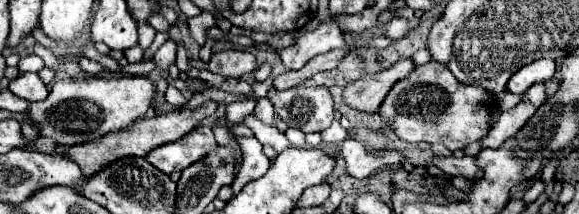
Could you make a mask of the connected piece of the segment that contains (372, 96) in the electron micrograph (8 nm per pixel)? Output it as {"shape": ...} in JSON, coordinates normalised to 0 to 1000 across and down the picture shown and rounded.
{"shape":[[[703,271],[703,280],[689,280],[686,299],[679,299],[675,318],[661,327],[661,336],[627,355],[623,374],[617,374],[596,411],[596,477],[617,514],[648,523],[648,514],[655,514],[661,458],[672,439],[672,421],[682,402],[682,383],[703,364],[703,346],[710,346],[710,327],[717,327],[717,290],[710,271]]]}

